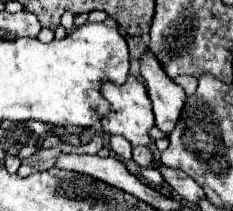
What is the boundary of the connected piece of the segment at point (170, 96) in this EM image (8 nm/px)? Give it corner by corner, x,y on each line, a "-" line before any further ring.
148,49
140,57
140,73
146,79
148,97
154,107
156,127
164,133
170,133
176,127
176,121
180,119
186,93
178,83
168,77
168,73
164,73
164,67

